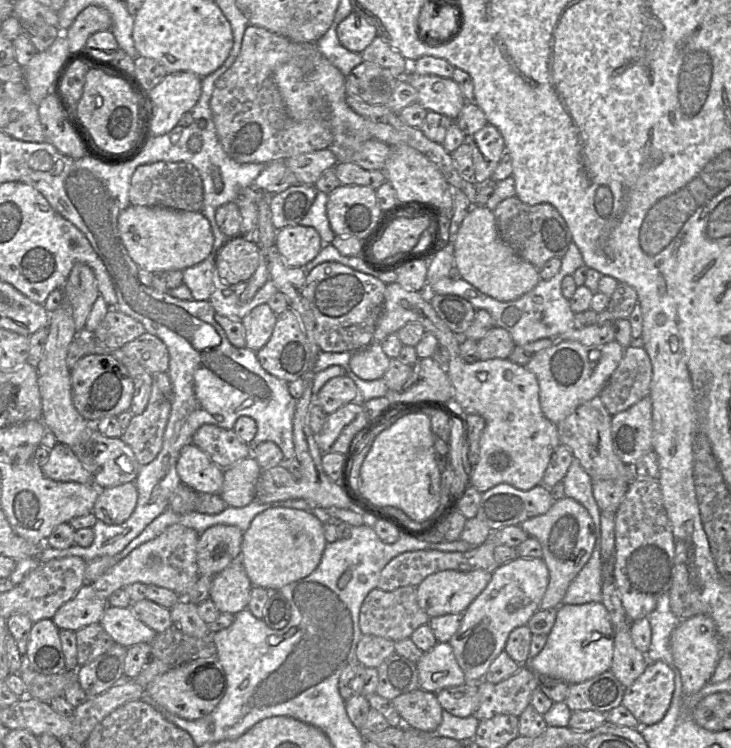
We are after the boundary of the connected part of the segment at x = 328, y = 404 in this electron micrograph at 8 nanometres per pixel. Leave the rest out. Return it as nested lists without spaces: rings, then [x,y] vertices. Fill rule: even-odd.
[[[337,376],[328,380],[315,396],[315,403],[329,415],[342,406],[357,401],[359,393],[354,381],[348,377]]]

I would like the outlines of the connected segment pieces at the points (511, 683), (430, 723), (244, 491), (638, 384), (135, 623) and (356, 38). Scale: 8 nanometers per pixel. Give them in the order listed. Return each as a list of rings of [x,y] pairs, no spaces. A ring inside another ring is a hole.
[[[521,666],[515,674],[499,683],[483,679],[477,686],[479,706],[473,716],[479,721],[500,714],[519,717],[530,705],[532,694],[539,687],[536,674],[528,666]]]
[[[418,688],[391,700],[401,717],[401,723],[426,732],[434,732],[442,721],[442,711],[436,694]]]
[[[251,455],[224,469],[220,497],[233,507],[244,507],[255,500],[255,490],[262,468]]]
[[[628,346],[599,394],[611,416],[627,410],[650,393],[652,364],[644,348]]]
[[[107,606],[99,624],[115,643],[126,648],[141,642],[150,643],[157,634],[141,622],[130,607]]]
[[[355,11],[343,19],[337,27],[337,37],[341,45],[355,53],[361,53],[377,35],[375,25]]]

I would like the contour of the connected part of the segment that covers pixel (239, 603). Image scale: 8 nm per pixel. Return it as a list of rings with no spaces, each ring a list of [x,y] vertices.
[[[237,561],[237,562],[233,562],[227,568],[225,568],[224,570],[222,570],[221,572],[213,576],[209,598],[212,600],[212,602],[215,604],[215,606],[221,613],[230,613],[230,614],[235,615],[236,613],[248,607],[250,593],[253,587],[258,587],[258,586],[252,585],[243,566],[241,565],[239,561]]]

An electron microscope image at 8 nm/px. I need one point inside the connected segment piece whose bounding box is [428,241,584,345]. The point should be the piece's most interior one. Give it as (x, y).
(543, 312)

